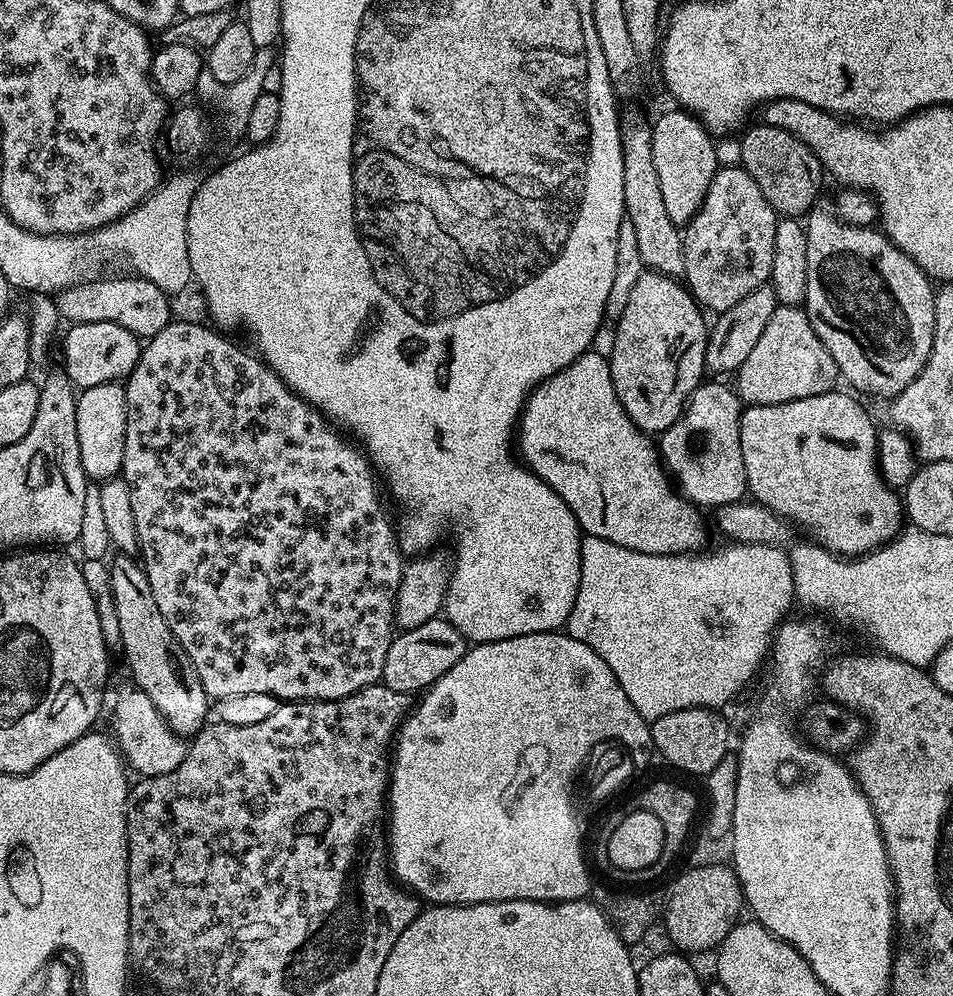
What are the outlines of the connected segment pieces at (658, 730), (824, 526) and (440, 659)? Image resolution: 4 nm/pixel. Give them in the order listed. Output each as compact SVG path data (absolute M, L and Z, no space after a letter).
M691 708L690 710L674 710L674 714L666 714L662 718L651 721L652 746L653 749L668 764L673 764L676 768L681 768L684 772L693 772L700 778L707 777L708 773L722 762L722 758L729 755L728 748L728 724L720 717L719 711L710 708Z
M833 390L814 394L810 398L802 398L794 402L754 404L745 407L740 414L740 441L742 442L742 462L746 466L746 482L751 499L757 504L766 506L771 512L776 512L797 529L805 528L812 535L809 537L827 552L835 552L841 558L855 558L868 555L875 548L889 544L894 537L900 535L902 531L900 523L905 523L906 513L897 489L889 488L883 478L880 477L880 468L876 464L877 425L872 425L871 414L855 400L855 398L857 399L855 395L849 394L847 391L844 391L845 393L840 391Z
M437 618L422 622L422 626L406 628L393 635L390 650L386 650L386 662L382 666L380 679L386 686L390 686L390 690L423 693L431 684L438 682L438 678L442 678L442 674L446 674L454 662L461 660L469 647L469 641L449 620Z

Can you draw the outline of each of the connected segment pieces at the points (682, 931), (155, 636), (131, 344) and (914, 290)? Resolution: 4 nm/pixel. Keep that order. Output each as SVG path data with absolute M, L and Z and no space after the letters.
M724 862L697 868L688 866L685 869L672 884L672 893L668 896L664 912L662 908L662 927L681 953L715 949L741 919L740 908L743 909L745 903L740 879L736 877L735 868Z
M116 554L111 557L112 565L108 568L108 584L112 587L112 604L116 607L116 624L120 627L120 644L124 647L124 660L132 671L132 680L139 691L154 702L154 706L177 734L191 738L204 727L210 716L210 701L206 690L202 690L202 682L178 638L174 638L174 630L166 626L166 618L158 611L154 602L154 593L150 591L150 578L146 578L143 563L138 562L132 554Z
M82 322L71 325L67 330L62 370L77 389L120 382L134 370L140 357L142 340L130 334L126 326L114 326L114 322Z
M817 206L813 208L811 212L807 213L806 227L808 230L808 241L806 242L806 266L808 269L806 270L806 298L802 307L804 313L810 318L810 326L814 326L814 334L818 334L822 346L826 346L826 350L830 350L830 358L834 358L837 373L843 379L844 376L848 379L849 386L847 385L847 387L849 389L857 388L857 390L852 390L857 393L869 392L872 396L885 396L885 398L902 394L902 390L906 390L906 386L910 386L910 382L914 382L914 378L918 378L918 374L926 366L926 362L930 358L930 350L934 346L936 292L933 281L905 252L898 250L898 246L894 246L894 242L888 239L883 231L877 230L875 227L859 228L853 224L845 224L831 207Z

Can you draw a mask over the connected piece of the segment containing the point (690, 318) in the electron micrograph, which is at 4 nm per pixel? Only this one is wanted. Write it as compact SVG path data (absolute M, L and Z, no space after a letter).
M645 270L638 278L638 283L634 285L634 290L630 294L630 299L626 301L626 310L622 310L622 314L615 321L616 341L614 342L614 350L608 362L612 381L614 382L614 390L618 394L618 398L622 402L622 406L626 410L628 417L630 417L634 424L641 428L643 432L659 434L665 432L670 426L674 426L674 422L677 418L684 415L684 405L687 404L692 391L694 391L694 389L696 389L705 379L706 369L704 366L704 355L708 349L708 333L710 328L706 320L704 324L703 315L705 316L705 313L702 311L700 305L696 303L696 299L692 297L692 293L688 291L687 287L685 287L677 277L667 276L661 272Z

